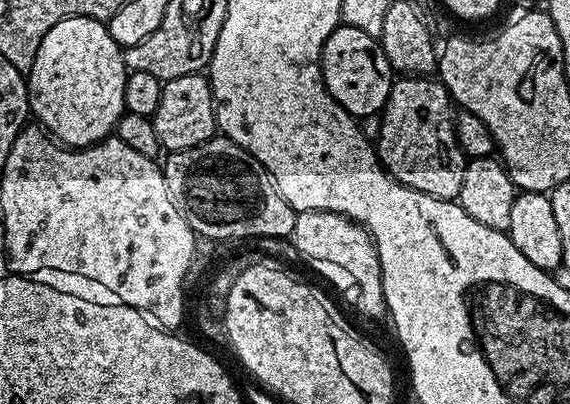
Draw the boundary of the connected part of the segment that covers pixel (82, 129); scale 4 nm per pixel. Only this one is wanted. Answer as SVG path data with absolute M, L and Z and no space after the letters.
M71 17L67 21L59 21L47 33L47 37L43 37L43 41L39 45L39 49L35 53L35 61L31 65L27 76L27 86L29 88L29 109L35 116L36 122L52 138L56 139L58 143L72 147L74 149L79 147L89 147L92 143L100 143L102 139L110 138L114 134L116 125L120 121L122 115L125 114L125 77L127 68L125 66L125 57L122 48L117 46L117 43L111 37L108 26L106 24L88 19L87 17Z

